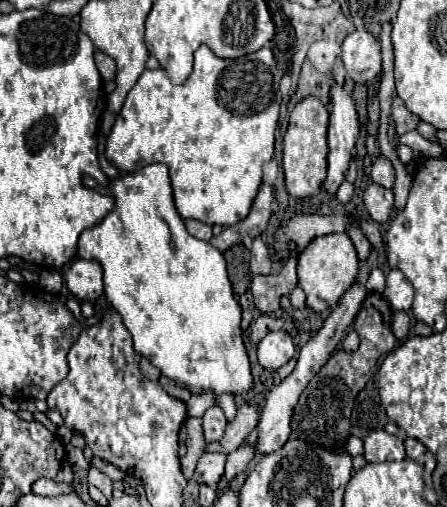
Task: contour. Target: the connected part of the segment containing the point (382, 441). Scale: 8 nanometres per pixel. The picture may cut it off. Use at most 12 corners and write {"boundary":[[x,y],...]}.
{"boundary":[[373,430],[365,438],[365,460],[403,460],[401,436]]}

